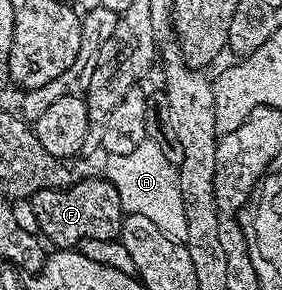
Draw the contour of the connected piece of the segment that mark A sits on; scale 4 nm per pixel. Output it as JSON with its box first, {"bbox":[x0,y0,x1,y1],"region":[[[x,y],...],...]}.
{"bbox":[105,139,188,240],"region":[[[146,139],[132,153],[112,155],[105,160],[105,178],[116,185],[116,193],[120,193],[120,205],[126,215],[139,215],[149,217],[164,233],[168,233],[173,239],[185,240],[188,233],[188,221],[184,213],[184,201],[180,197],[180,185],[175,164],[160,153],[160,145]]]}

